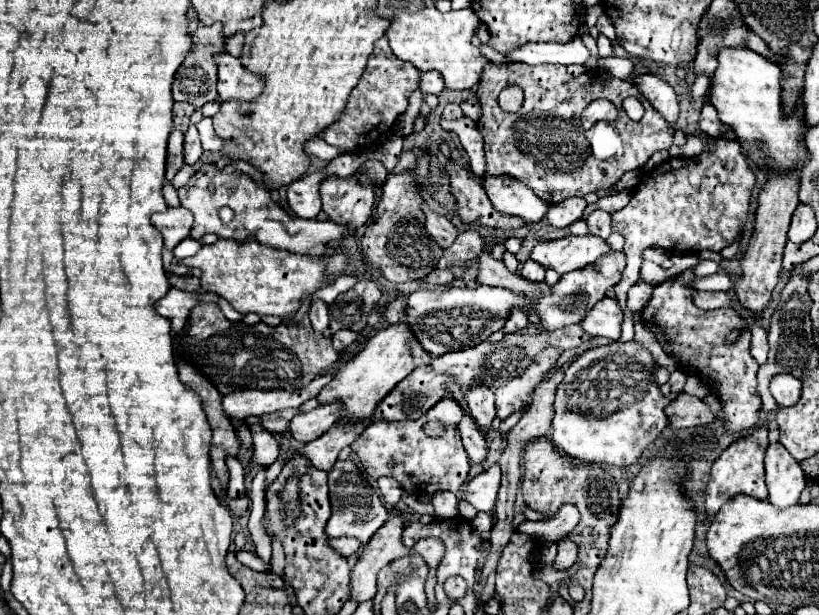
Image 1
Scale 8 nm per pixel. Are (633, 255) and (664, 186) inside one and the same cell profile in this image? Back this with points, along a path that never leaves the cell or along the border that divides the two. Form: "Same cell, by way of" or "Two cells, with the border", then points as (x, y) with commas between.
Same cell, by way of (654, 234)

